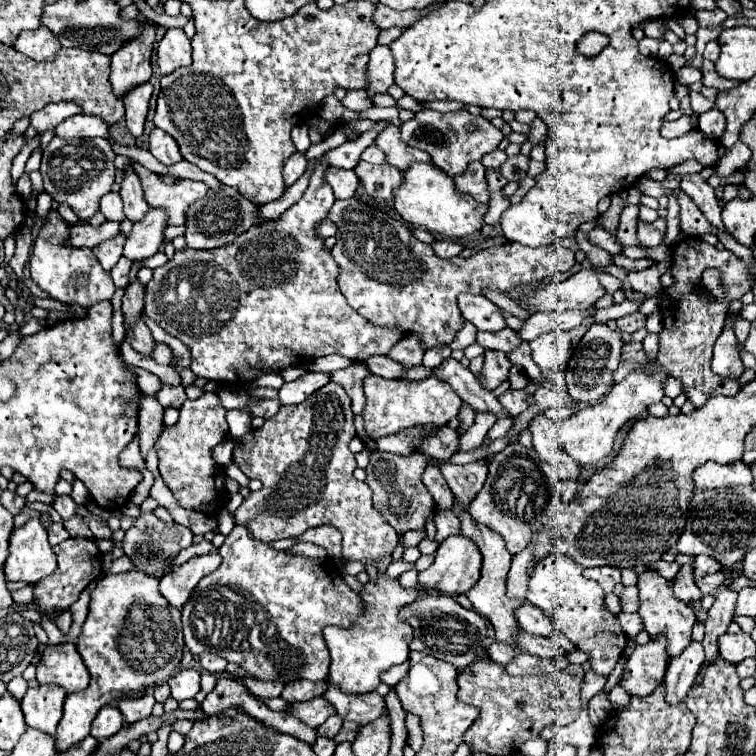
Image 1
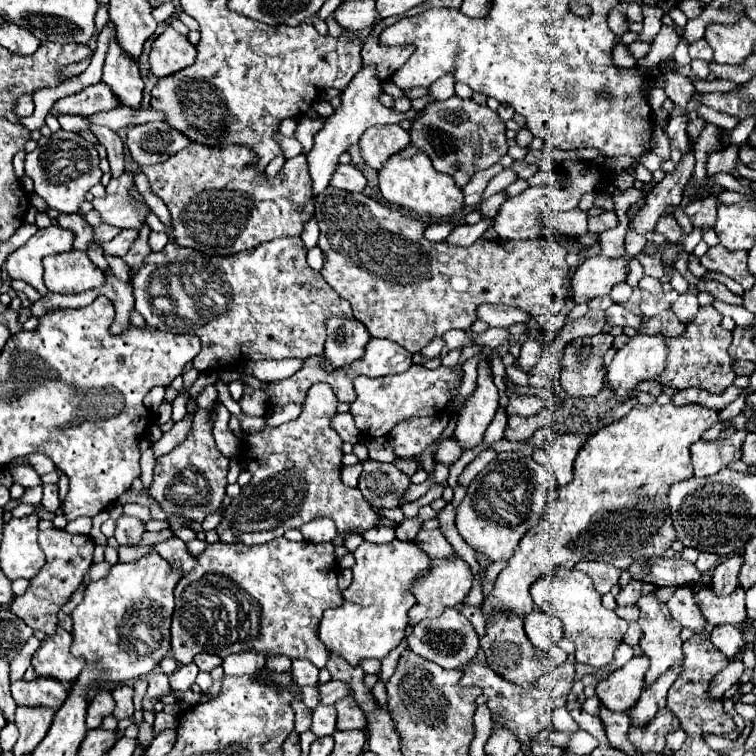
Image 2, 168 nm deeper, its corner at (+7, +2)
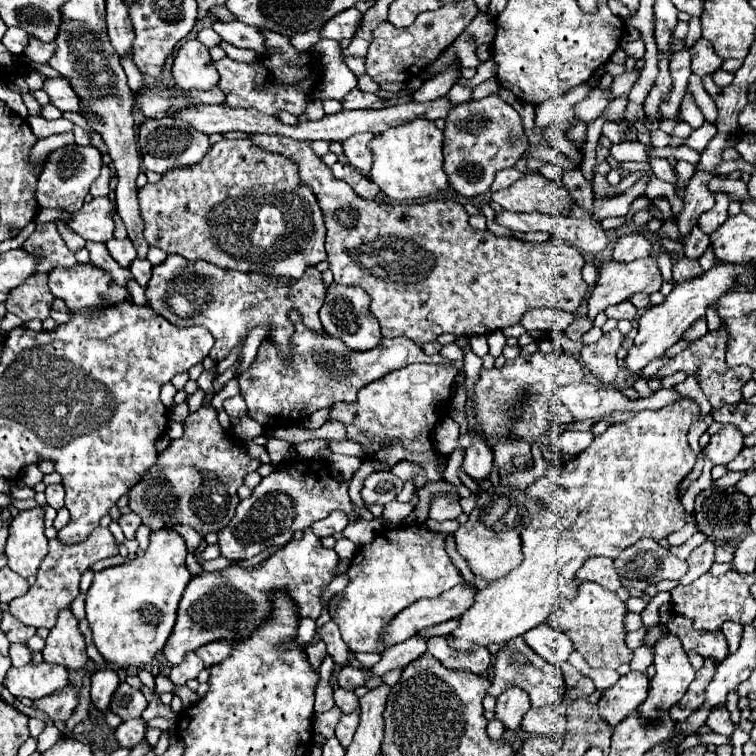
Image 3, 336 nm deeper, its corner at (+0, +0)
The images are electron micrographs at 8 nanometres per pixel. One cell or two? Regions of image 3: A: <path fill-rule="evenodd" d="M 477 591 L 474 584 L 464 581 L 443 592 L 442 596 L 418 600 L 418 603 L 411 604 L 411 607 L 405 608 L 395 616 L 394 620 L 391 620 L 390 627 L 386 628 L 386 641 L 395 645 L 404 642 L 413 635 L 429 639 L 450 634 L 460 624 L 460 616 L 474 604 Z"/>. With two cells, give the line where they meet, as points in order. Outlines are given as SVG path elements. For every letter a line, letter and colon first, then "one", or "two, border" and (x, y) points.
A: two, border (459, 618), (452, 617), (440, 623), (430, 625), (420, 630), (417, 634)

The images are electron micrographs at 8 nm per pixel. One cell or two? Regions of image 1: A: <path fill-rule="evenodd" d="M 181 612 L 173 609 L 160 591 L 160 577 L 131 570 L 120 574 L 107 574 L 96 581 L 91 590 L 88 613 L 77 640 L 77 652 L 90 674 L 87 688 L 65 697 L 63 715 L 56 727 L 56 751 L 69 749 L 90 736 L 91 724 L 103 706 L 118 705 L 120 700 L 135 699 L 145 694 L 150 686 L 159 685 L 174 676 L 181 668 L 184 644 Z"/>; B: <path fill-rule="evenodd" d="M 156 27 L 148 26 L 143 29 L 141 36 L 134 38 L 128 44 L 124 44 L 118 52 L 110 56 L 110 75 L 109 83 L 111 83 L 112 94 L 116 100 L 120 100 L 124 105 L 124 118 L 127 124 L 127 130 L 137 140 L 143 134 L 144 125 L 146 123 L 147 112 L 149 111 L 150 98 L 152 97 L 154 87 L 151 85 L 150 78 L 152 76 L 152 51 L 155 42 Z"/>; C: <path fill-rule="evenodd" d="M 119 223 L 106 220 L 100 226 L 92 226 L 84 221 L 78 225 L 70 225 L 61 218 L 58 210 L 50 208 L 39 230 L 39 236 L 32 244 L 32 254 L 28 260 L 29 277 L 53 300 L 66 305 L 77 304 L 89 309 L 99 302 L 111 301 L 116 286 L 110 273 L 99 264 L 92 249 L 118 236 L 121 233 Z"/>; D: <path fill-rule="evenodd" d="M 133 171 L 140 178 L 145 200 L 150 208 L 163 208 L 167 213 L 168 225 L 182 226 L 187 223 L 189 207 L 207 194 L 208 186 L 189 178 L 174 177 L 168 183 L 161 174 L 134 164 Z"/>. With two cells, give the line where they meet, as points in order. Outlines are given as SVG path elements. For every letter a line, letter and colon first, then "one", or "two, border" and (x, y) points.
A: one
B: two, border (148, 82), (140, 83), (133, 87), (122, 100)
C: two, border (70, 225), (67, 232), (67, 241), (76, 247), (88, 247), (91, 249)
D: one

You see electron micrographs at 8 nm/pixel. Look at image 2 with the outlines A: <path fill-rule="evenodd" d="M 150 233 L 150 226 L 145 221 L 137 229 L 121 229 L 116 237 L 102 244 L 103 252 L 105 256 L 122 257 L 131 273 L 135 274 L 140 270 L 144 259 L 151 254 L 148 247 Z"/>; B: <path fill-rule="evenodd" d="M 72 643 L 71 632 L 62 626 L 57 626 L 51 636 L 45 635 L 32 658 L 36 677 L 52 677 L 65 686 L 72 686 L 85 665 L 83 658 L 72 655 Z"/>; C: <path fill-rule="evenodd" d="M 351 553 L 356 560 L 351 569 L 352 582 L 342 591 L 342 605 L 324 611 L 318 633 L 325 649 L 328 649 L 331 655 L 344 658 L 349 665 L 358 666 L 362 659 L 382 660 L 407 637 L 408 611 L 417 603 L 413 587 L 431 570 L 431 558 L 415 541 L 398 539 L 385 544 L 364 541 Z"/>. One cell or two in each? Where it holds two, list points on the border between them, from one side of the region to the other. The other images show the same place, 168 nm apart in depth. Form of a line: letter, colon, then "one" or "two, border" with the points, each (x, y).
A: two, border (137, 229), (134, 240), (122, 257)
B: one
C: one

